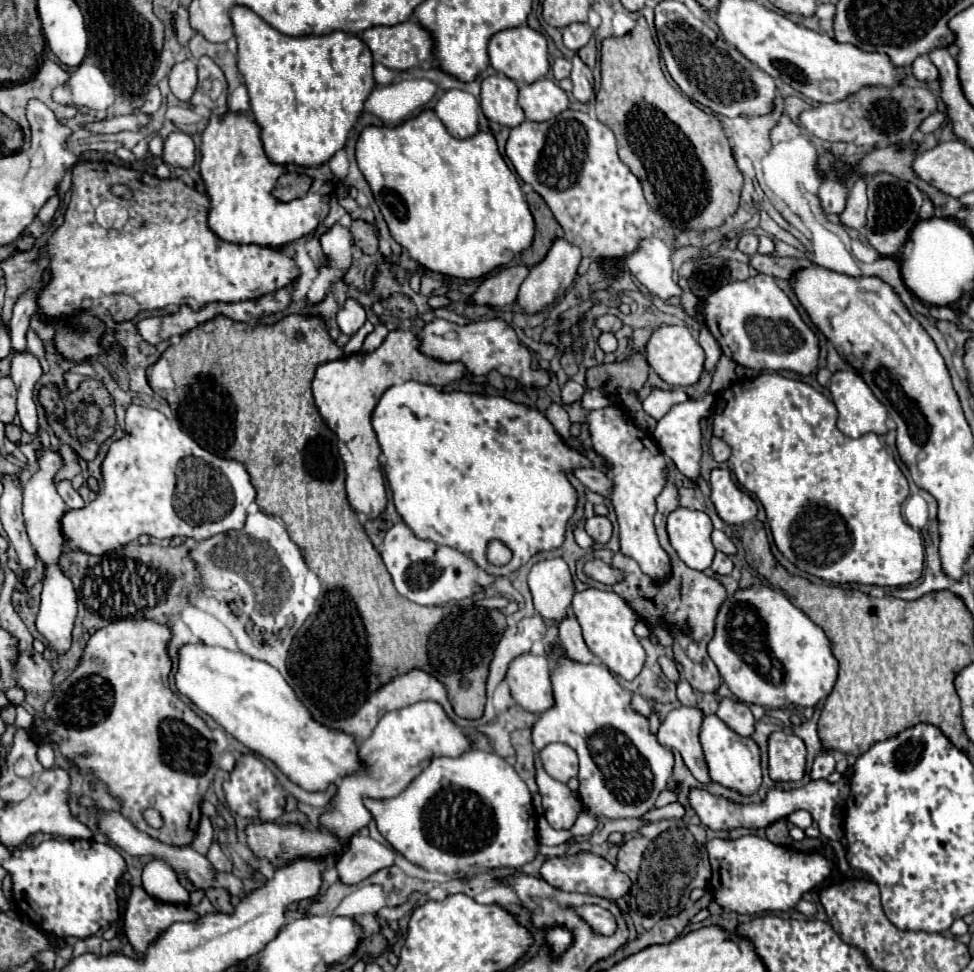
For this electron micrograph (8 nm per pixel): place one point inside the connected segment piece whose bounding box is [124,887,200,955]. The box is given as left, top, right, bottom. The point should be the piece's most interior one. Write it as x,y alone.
145,917

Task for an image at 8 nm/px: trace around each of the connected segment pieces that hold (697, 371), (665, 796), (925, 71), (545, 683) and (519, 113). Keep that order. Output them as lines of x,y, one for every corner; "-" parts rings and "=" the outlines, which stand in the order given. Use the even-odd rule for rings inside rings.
660,325
648,345
646,345
646,355
648,355
648,363
650,367
668,383
674,387
686,387
686,385
694,385
700,381
702,373
704,373
704,349
698,345
698,341
690,335
690,331
686,327
676,327
676,325
=
678,787
678,789
674,789
674,791
668,789
663,790
656,799
655,808
661,808
669,803
675,802
679,791
680,787
=
922,55
912,63
912,75
922,83
932,83
938,79
938,71
932,65
932,61
928,59
928,55
=
524,653
516,657
506,673
514,701
528,713
544,713
554,705
550,665
546,657
=
490,75
482,81
480,105
488,121
504,127
516,127
524,121
524,111
518,107
518,87
506,75

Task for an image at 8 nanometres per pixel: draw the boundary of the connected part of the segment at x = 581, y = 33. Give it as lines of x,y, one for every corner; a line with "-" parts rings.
572,23
572,25
562,29
562,41
564,41
564,45
568,49
578,51
580,47
584,47
588,43
592,33
594,31
590,29
590,25
586,25
586,23

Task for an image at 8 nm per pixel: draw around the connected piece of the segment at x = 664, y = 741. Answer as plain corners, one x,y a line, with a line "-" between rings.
680,705
678,709
668,713
656,737
660,745
680,751
684,765
692,771
692,775
700,783
710,783
708,767
704,767
704,753
700,751
700,739
698,739
702,717
704,713
700,707

